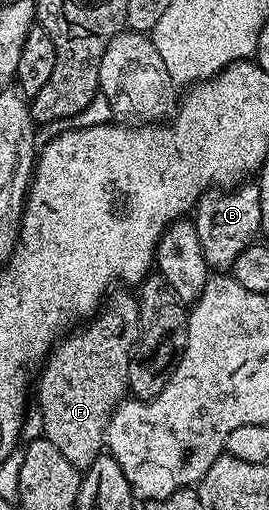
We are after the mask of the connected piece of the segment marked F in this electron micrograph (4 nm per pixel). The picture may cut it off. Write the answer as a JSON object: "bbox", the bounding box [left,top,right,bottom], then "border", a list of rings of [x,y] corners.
{"bbox":[35,289,141,469],"border":[[[113,289],[106,294],[103,306],[84,325],[66,334],[44,360],[41,380],[37,383],[35,406],[42,413],[43,437],[71,461],[78,469],[90,467],[105,447],[105,430],[113,410],[126,398],[129,391],[129,356],[137,346],[141,332],[139,299],[129,289]]]}

